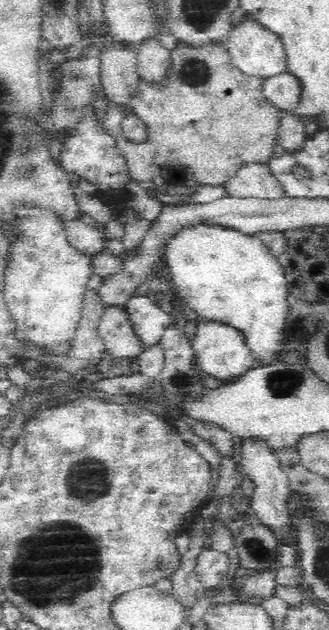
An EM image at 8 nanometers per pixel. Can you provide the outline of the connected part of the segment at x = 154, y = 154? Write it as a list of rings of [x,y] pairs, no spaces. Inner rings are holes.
[[[217,42],[212,45],[191,47],[179,43],[171,50],[172,62],[166,78],[161,85],[141,81],[137,94],[127,106],[118,108],[114,114],[112,104],[106,110],[106,126],[118,128],[116,132],[106,131],[108,138],[114,138],[122,155],[126,157],[128,170],[134,183],[152,182],[154,174],[166,168],[180,176],[184,166],[192,164],[192,180],[202,185],[223,185],[228,179],[246,165],[264,164],[273,157],[272,150],[278,140],[280,122],[287,112],[273,106],[263,95],[263,78],[244,74],[231,62],[228,49]],[[133,113],[147,126],[147,138],[142,143],[124,140],[120,136],[120,122]]]

